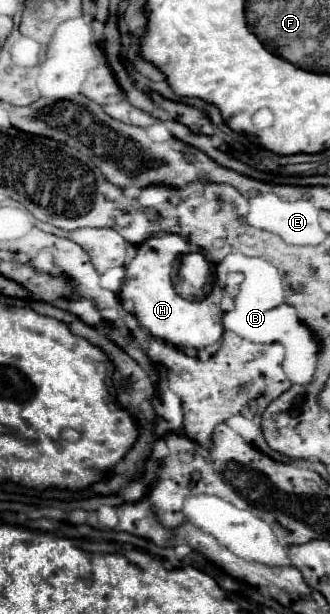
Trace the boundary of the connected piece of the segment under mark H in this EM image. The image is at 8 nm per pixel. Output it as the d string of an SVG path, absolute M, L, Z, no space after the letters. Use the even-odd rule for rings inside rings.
M165 234L161 238L145 240L137 256L125 266L127 282L121 290L123 300L131 300L135 306L135 316L139 324L149 330L155 338L177 346L177 348L205 348L215 344L223 336L223 310L221 310L221 288L213 286L209 300L183 300L171 282L171 266L177 256L189 254L189 242L179 234Z

